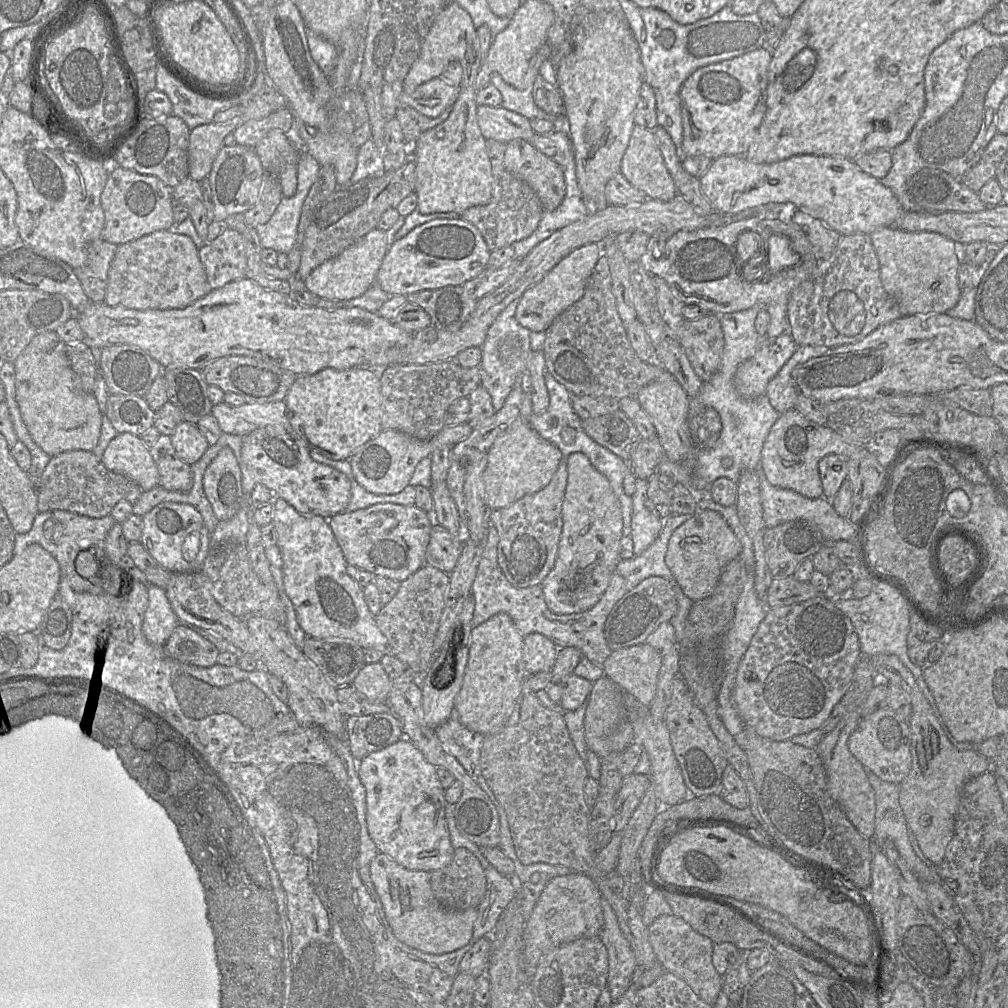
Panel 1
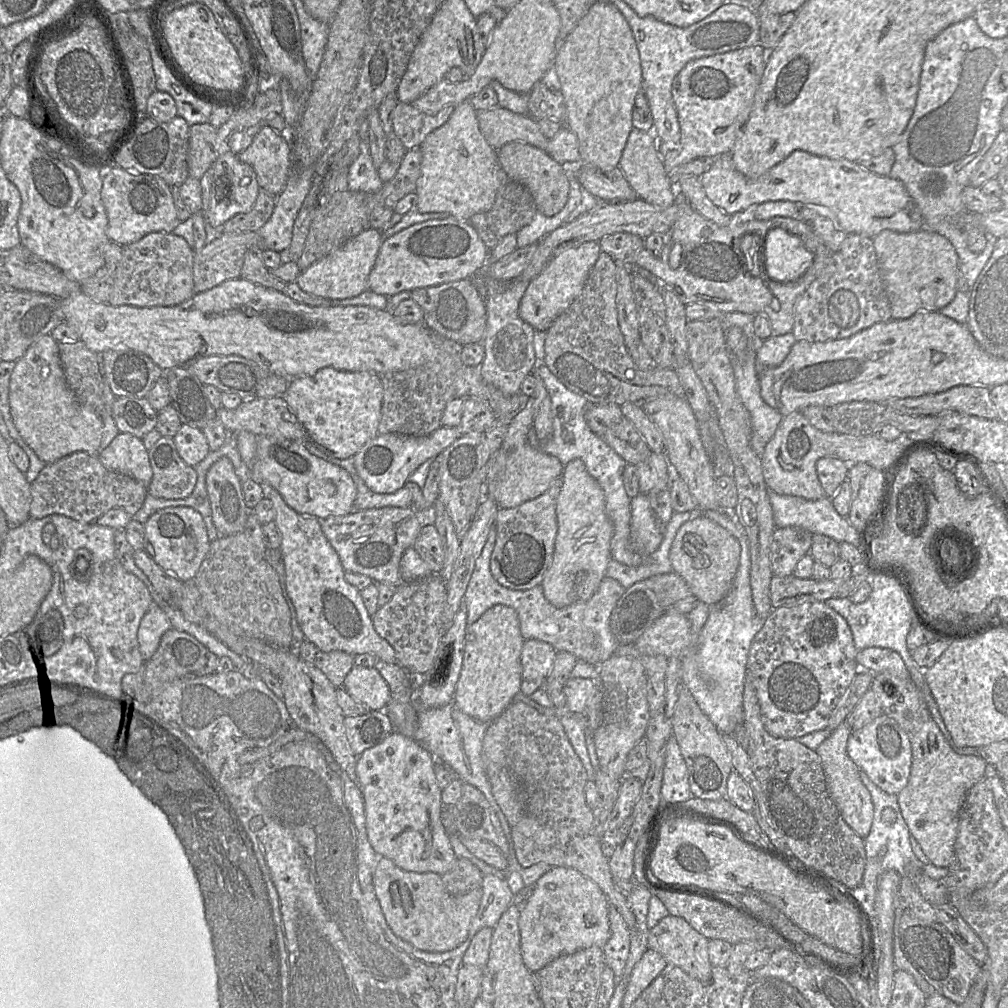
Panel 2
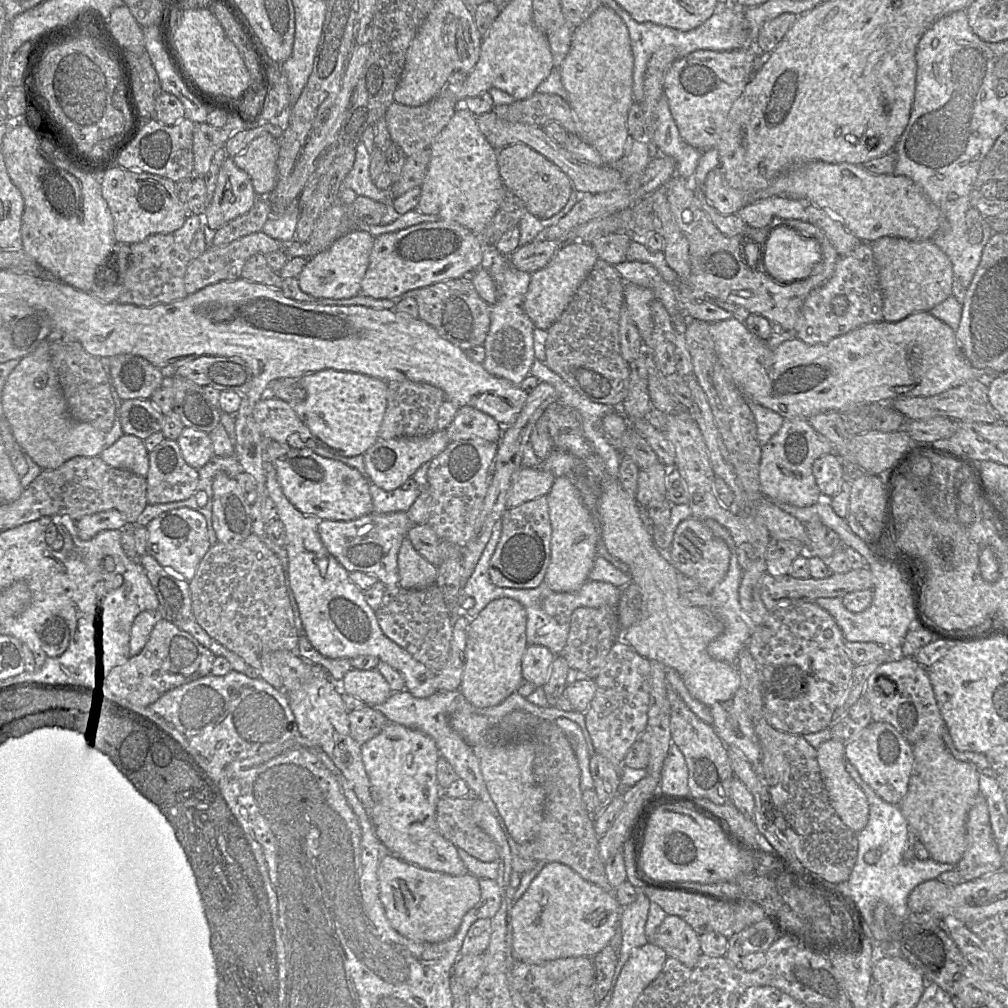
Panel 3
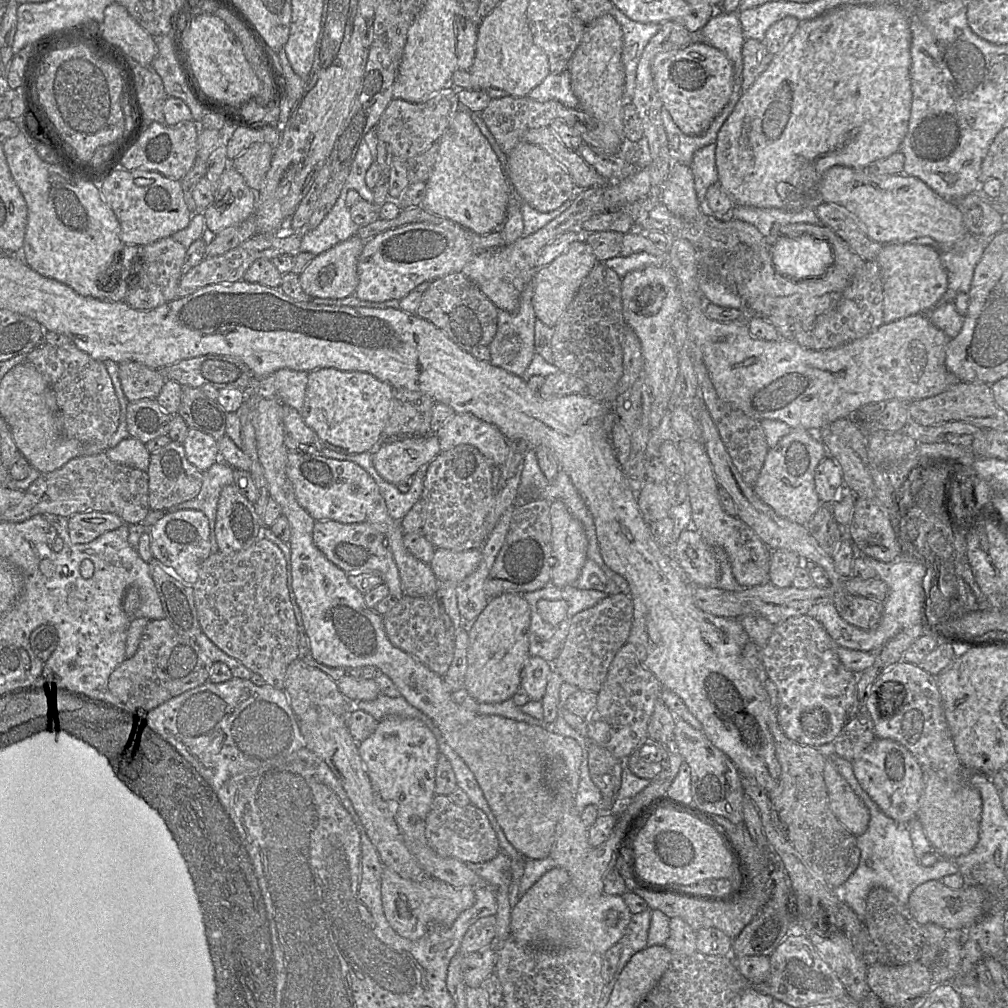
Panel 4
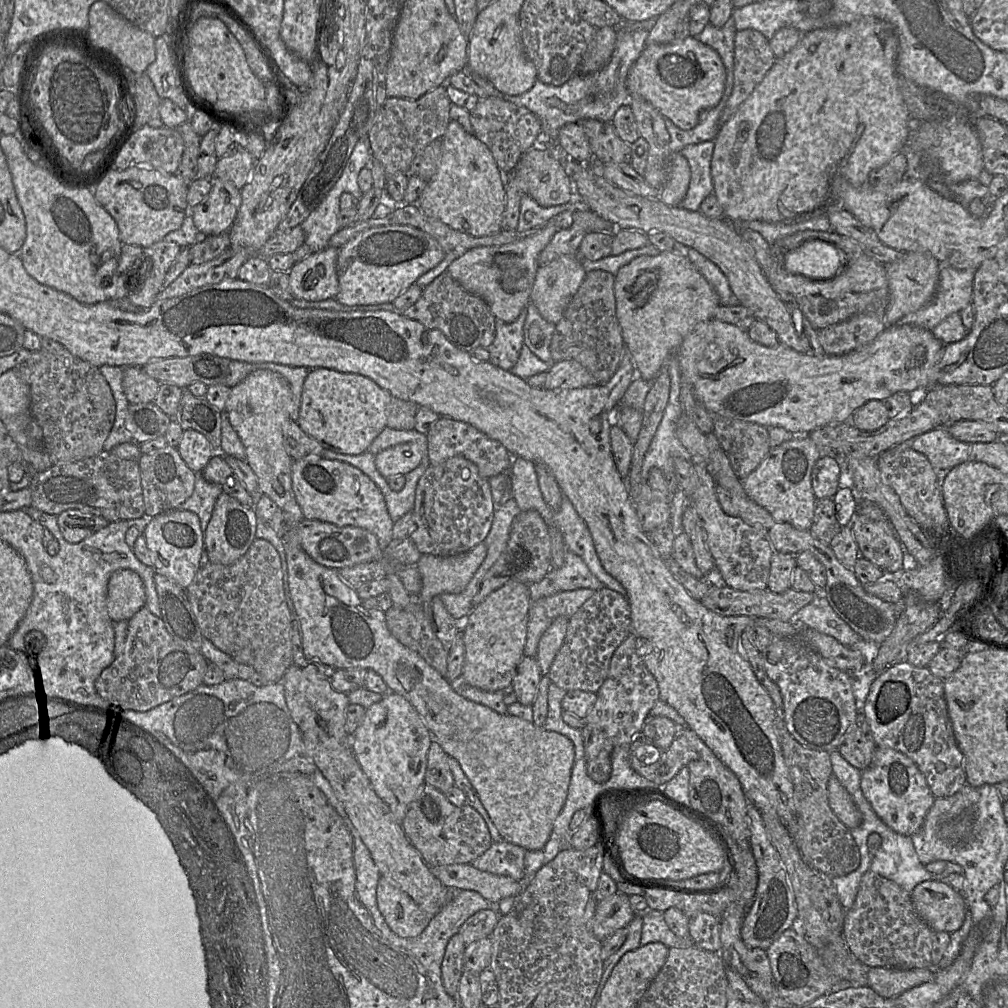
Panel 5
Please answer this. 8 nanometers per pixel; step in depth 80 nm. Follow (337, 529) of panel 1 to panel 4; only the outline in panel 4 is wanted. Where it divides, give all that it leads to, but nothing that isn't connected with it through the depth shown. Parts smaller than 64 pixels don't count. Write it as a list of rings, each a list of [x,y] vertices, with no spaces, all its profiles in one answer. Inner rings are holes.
[[[333,520],[315,522],[313,542],[326,558],[346,573],[371,572],[380,575],[389,589],[389,594],[400,599],[404,593],[400,575],[389,548],[385,528],[370,523],[343,524]]]

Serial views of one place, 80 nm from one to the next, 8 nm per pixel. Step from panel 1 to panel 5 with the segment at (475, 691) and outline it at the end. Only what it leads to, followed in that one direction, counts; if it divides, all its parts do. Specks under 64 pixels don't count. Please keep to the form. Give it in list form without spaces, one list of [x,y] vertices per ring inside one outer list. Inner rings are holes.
[[[509,581],[475,606],[460,624],[465,645],[462,676],[468,684],[487,692],[504,691],[512,686],[524,655],[531,606],[529,585]]]

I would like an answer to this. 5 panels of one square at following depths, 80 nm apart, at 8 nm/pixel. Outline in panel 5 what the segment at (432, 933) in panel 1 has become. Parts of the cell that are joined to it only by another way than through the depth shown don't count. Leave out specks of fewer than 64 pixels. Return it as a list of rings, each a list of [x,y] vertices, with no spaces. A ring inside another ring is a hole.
[[[381,877],[377,886],[377,904],[389,928],[402,938],[420,936],[433,914],[428,914],[394,883]]]

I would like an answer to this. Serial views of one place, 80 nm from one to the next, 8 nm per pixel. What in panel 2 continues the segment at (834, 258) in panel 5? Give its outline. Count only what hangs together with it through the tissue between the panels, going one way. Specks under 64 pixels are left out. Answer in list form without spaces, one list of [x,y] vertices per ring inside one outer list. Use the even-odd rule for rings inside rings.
[[[783,228],[771,229],[764,241],[762,268],[770,279],[790,282],[811,266],[813,254],[803,242]]]

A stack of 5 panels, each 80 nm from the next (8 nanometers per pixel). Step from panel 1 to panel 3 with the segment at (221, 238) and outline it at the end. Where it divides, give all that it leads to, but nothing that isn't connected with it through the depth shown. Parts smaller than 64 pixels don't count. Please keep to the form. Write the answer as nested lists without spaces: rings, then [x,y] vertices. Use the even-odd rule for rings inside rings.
[[[262,231],[243,236],[224,246],[209,245],[199,257],[191,259],[189,262],[184,277],[185,291],[187,295],[190,295],[219,281],[236,280],[241,277],[242,268],[250,256],[256,253],[266,255],[282,248],[282,242],[271,238]]]

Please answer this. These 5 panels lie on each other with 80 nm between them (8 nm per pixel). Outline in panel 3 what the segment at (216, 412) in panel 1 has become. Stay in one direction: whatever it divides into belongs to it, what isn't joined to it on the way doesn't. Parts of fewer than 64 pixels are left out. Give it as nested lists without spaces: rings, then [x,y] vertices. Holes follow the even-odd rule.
[[[265,397],[254,407],[253,416],[266,440],[291,448],[314,450],[319,447],[310,429],[300,420],[287,402]]]

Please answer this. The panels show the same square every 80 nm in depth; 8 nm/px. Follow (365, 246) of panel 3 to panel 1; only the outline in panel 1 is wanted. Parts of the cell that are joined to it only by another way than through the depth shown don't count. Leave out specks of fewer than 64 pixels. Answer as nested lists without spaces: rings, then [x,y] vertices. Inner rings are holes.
[[[374,228],[338,256],[316,267],[304,279],[306,290],[330,300],[350,300],[363,295],[375,283],[376,274],[388,250],[386,231]]]

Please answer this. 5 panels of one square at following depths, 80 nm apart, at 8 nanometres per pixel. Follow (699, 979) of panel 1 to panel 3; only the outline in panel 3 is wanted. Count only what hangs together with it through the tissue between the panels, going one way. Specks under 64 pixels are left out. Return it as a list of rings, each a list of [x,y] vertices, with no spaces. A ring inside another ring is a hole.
[[[667,915],[648,942],[662,948],[668,957],[693,967],[701,956],[699,935],[682,918]]]

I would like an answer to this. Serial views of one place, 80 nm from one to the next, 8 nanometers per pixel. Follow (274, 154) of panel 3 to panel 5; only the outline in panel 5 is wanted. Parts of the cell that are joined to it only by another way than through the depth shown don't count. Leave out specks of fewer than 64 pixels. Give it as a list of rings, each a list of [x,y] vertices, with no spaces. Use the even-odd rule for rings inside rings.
[[[248,151],[218,159],[213,176],[232,182],[239,190],[249,180],[257,160]]]

